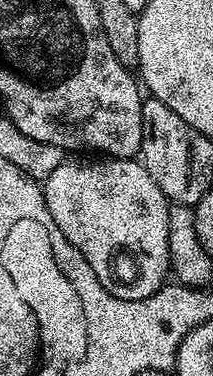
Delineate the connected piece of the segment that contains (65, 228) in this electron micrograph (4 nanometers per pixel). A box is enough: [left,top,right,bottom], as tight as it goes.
[42,156,170,300]

